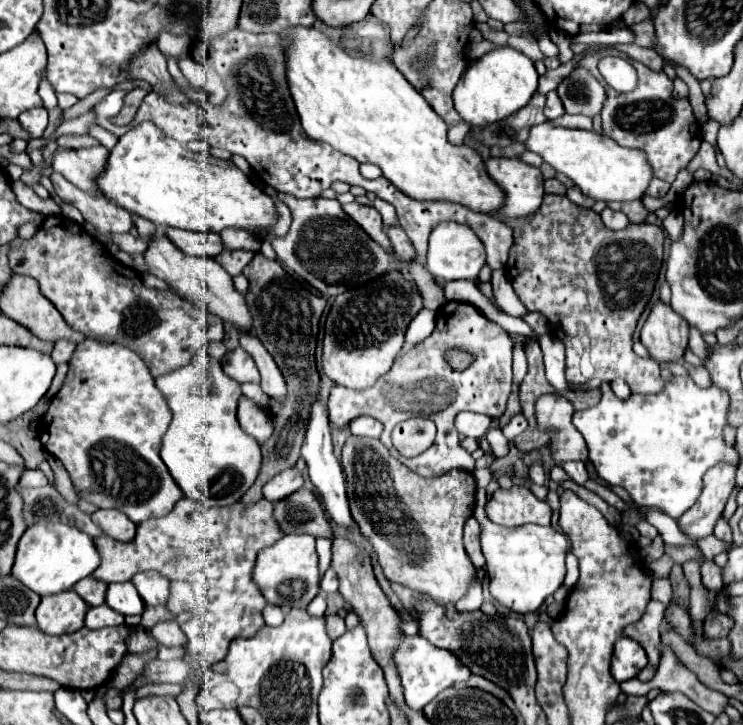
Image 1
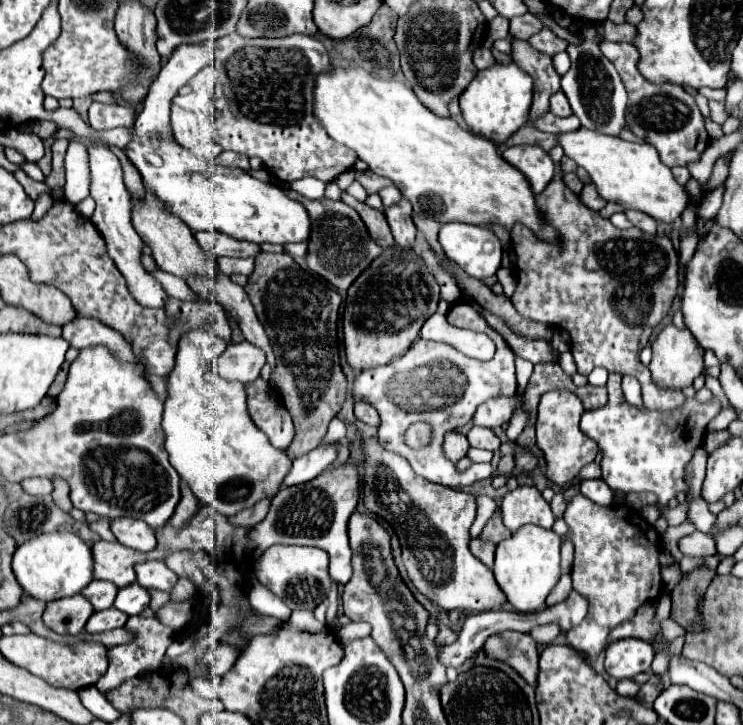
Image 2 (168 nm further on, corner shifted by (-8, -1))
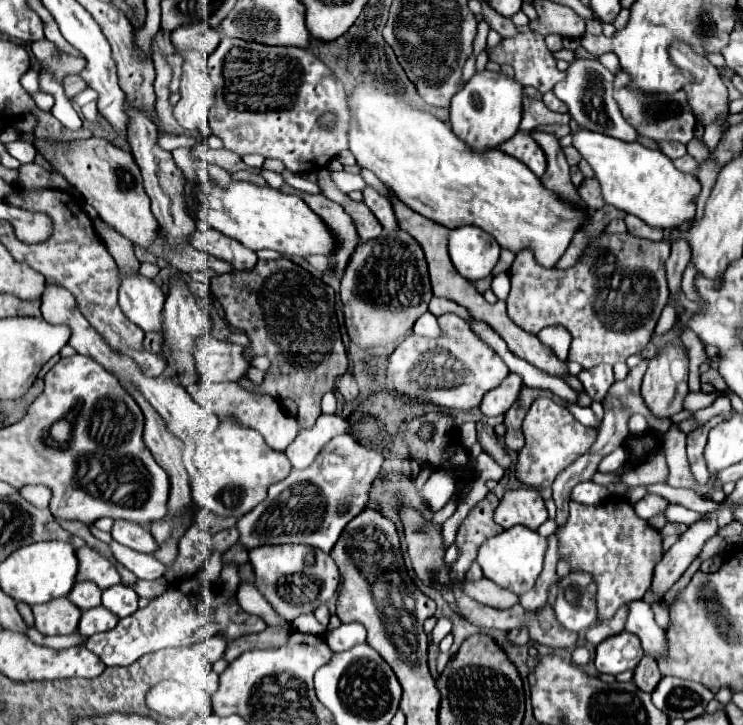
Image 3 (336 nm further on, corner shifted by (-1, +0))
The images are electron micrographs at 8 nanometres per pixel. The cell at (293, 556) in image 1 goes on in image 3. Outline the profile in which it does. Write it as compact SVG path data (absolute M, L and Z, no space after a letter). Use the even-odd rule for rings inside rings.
M305 544L257 546L249 552L249 562L255 572L257 590L287 622L293 622L297 616L309 614L325 604L337 592L341 578L339 568L329 554Z

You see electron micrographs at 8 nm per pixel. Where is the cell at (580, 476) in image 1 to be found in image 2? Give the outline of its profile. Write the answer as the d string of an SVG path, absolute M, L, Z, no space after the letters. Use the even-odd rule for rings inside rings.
M586 479L580 483L580 493L598 505L610 505L614 493L602 479Z

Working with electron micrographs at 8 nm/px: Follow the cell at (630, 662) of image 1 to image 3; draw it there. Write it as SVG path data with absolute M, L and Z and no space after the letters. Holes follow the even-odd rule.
M621 632L613 638L605 638L595 650L595 666L601 674L619 674L625 670L635 670L643 658L641 642L635 634Z

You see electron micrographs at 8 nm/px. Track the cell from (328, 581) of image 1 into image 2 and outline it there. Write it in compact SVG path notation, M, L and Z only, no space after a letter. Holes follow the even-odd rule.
M340 465L320 473L316 479L286 487L272 497L270 511L262 523L258 523L250 531L250 553L258 557L272 545L312 545L320 547L330 555L330 577L336 579L340 585L346 585L352 577L350 567L350 545L346 535L348 517L354 513L360 497L360 477L354 465Z

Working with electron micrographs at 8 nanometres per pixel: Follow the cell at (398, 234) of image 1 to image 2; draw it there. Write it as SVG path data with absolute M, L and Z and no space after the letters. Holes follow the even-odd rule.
M402 199L398 205L386 209L386 219L390 223L396 243L400 247L412 247L412 241L416 239L416 233L418 233L412 221L412 205L406 199Z

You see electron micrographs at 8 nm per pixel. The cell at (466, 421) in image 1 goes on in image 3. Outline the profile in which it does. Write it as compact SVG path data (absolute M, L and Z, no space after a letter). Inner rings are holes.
M509 372L509 376L501 382L501 386L489 390L489 392L483 396L479 408L481 408L487 416L505 414L505 412L511 408L511 404L519 398L519 392L521 392L523 386L525 386L525 384L521 382L521 376Z

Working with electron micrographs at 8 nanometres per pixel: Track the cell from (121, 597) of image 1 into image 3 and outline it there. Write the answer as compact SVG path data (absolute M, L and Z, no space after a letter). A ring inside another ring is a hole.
M115 584L107 590L103 590L103 606L107 610L111 610L115 616L125 618L131 616L137 610L137 594L133 588L125 586L125 584Z

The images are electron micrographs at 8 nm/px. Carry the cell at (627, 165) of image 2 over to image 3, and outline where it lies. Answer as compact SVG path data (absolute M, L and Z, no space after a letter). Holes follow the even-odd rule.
M579 130L573 134L573 146L591 164L595 178L601 182L607 204L633 214L657 228L679 228L695 218L695 202L701 194L701 182L695 174L685 174L659 150L645 148L639 142L623 142L611 136Z

